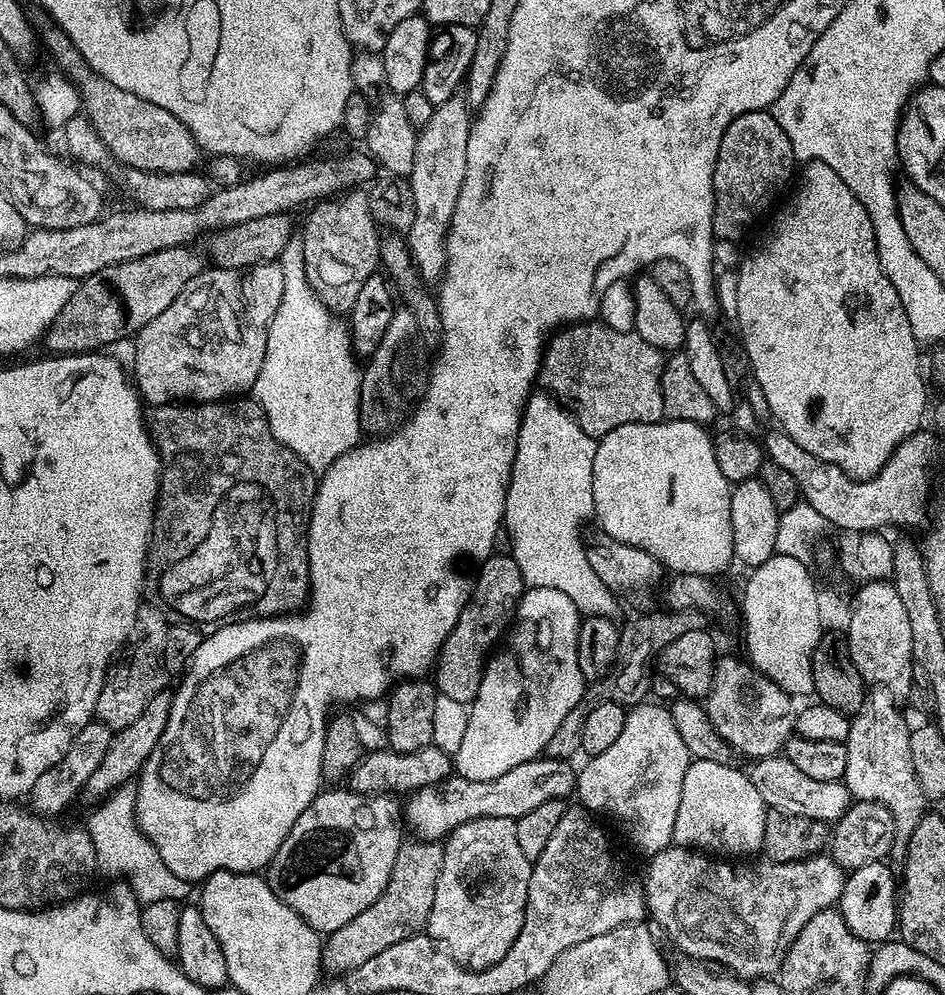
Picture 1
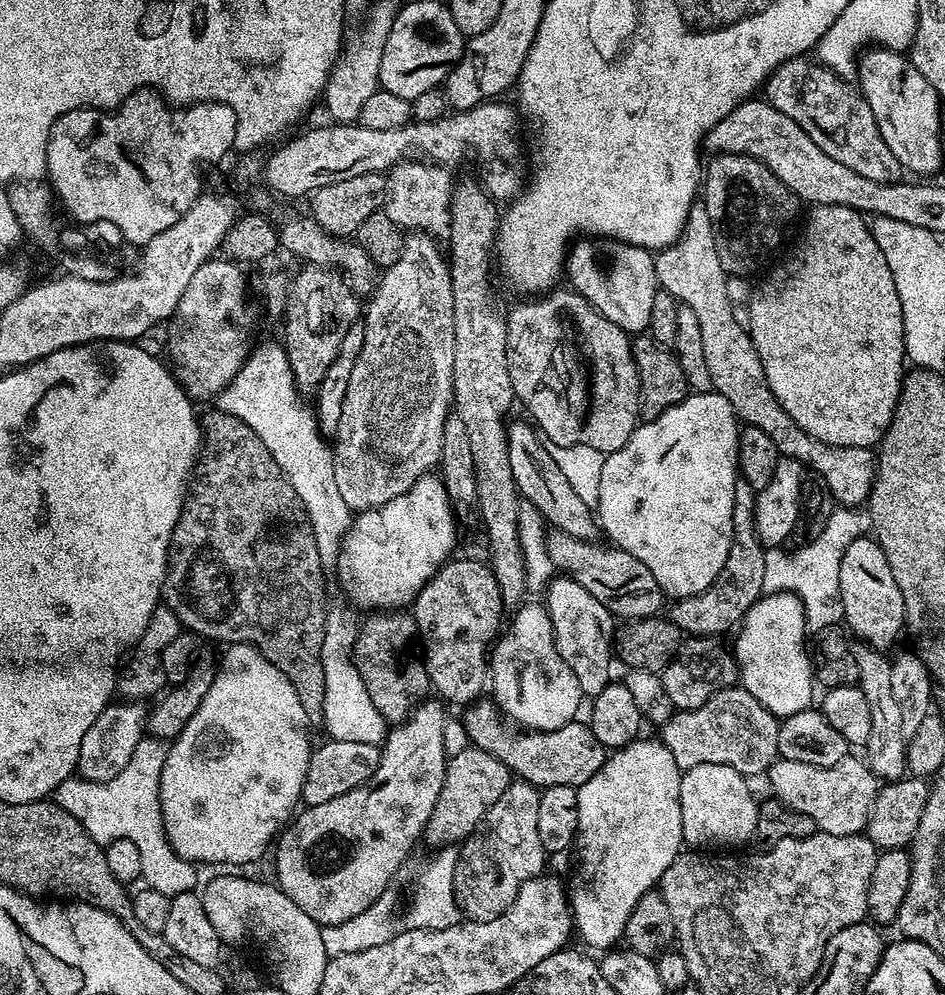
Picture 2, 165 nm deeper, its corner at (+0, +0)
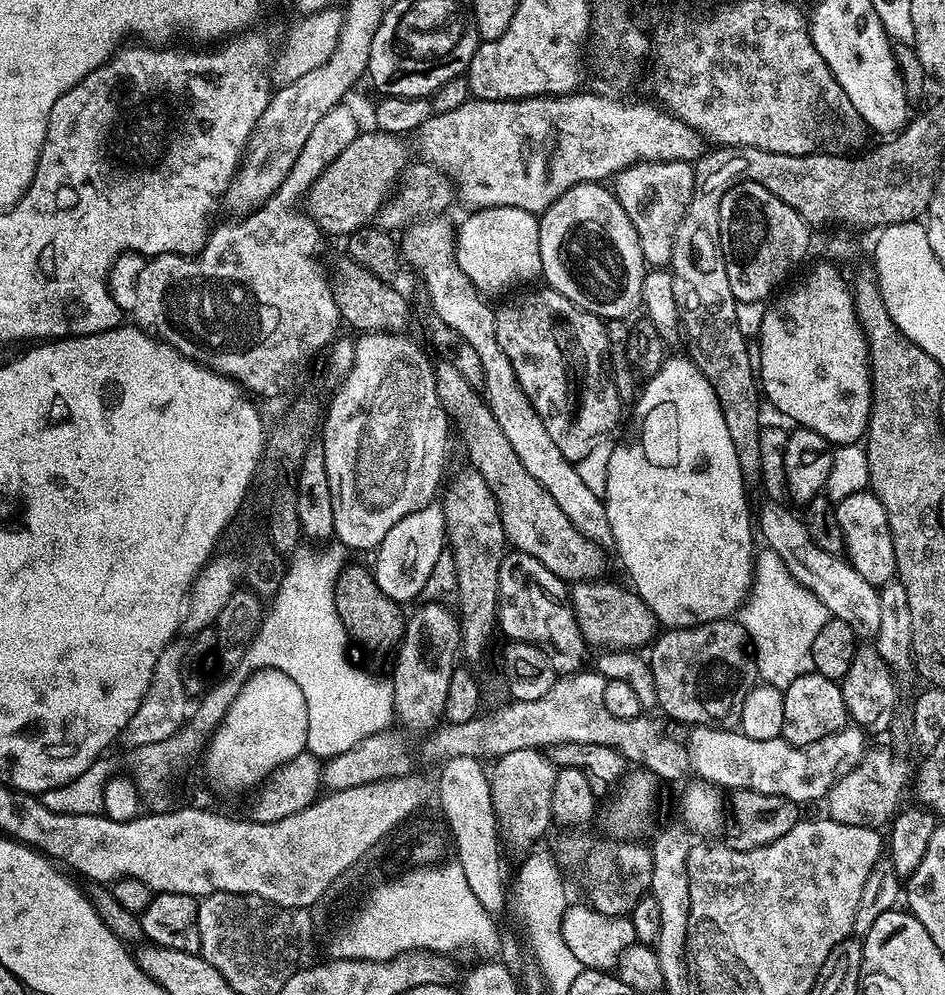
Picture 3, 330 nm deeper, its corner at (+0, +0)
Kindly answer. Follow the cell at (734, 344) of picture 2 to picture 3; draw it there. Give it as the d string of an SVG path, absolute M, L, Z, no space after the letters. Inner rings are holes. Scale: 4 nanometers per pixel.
M657 160L631 164L614 177L614 191L618 202L622 210L626 210L630 222L634 222L644 259L653 269L664 270L672 263L675 234L692 201L692 192L696 189L695 173L696 169L689 161Z

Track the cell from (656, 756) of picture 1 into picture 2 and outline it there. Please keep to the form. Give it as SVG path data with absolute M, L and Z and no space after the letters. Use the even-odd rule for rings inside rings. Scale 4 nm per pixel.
M637 738L632 743L627 744L625 748L617 748L605 759L604 765L598 772L590 778L590 782L583 784L581 788L576 789L576 838L574 841L574 853L576 852L576 873L572 876L572 888L570 884L570 911L572 913L572 923L574 925L575 935L580 935L587 947L600 948L599 950L608 950L613 947L612 944L616 938L623 933L625 924L638 900L648 892L653 891L659 885L662 874L670 870L670 862L679 856L682 851L682 837L680 834L680 778L682 770L678 762L674 762L674 756L670 750L656 738L653 740L644 740Z

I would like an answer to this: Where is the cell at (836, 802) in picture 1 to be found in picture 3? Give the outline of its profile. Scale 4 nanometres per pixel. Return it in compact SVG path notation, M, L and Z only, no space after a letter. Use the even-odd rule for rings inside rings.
M886 748L867 749L854 769L843 773L826 795L829 819L843 825L881 827L895 815L902 790L902 776Z

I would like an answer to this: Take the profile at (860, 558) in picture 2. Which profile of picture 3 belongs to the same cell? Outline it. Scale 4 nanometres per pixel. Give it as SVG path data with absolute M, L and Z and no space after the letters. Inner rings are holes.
M865 490L858 494L850 494L850 498L842 498L835 505L838 526L844 536L843 551L846 559L866 582L875 586L893 583L896 576L896 559L894 558L894 542L888 525L888 512L878 502L878 498Z

